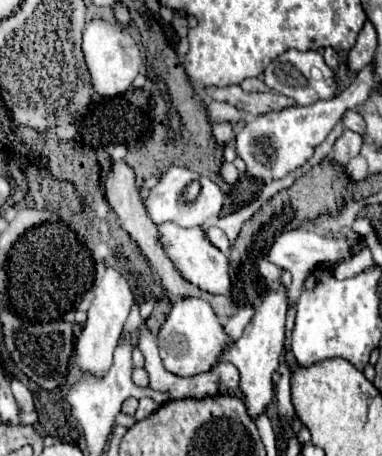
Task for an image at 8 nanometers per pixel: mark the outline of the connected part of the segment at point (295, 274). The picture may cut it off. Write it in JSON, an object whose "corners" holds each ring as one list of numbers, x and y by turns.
{"corners":[[296,228,296,230,288,230,282,232,274,244,270,246,266,258,276,264,276,266,284,266,286,270,292,272,292,286,288,292,290,298,290,306,296,304,298,296,300,296,300,288,304,278,308,276,308,272,312,272,312,268,316,268,316,264,334,264,334,262,342,262,350,258,350,242,348,240,332,240,326,236,320,236,314,228]]}

